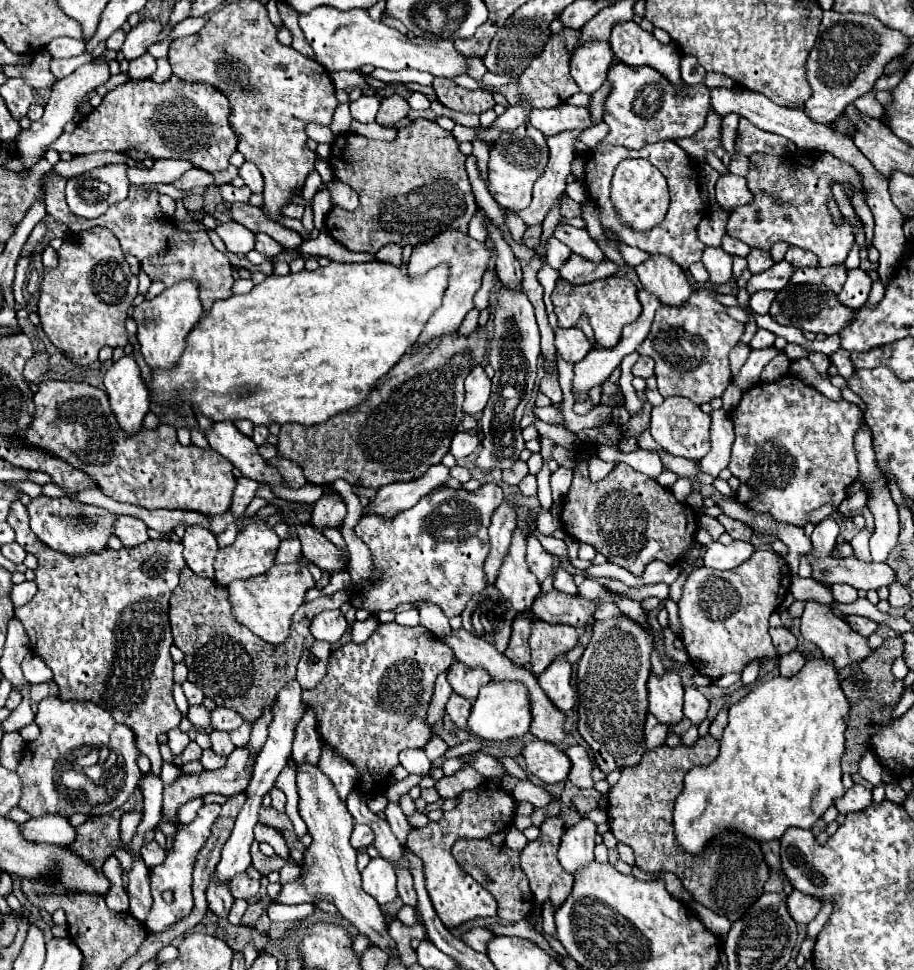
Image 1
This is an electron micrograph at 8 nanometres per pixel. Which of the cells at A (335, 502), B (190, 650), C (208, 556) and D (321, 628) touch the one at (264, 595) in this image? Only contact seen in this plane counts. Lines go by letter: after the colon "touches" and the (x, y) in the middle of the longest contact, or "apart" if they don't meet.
A: apart
B: touches (253, 631)
C: apart
D: apart

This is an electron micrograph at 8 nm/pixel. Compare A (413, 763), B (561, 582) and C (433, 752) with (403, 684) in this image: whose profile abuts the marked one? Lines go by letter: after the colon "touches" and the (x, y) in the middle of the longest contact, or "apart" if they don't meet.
A: touches (405, 749)
B: apart
C: touches (429, 740)

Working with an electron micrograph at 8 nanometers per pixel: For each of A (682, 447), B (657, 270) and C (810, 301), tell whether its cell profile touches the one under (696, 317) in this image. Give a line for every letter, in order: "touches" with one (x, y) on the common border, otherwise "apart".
A: touches (683, 397)
B: touches (678, 304)
C: apart

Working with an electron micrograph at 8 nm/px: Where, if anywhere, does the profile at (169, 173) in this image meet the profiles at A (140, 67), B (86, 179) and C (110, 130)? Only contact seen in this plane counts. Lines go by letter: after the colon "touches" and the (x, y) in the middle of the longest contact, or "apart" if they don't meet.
A: apart
B: touches (128, 176)
C: touches (176, 158)

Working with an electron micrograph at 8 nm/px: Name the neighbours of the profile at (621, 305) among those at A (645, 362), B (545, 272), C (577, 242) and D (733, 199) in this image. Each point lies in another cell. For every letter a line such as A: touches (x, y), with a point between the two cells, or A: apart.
A: apart
B: touches (552, 293)
C: apart
D: apart

